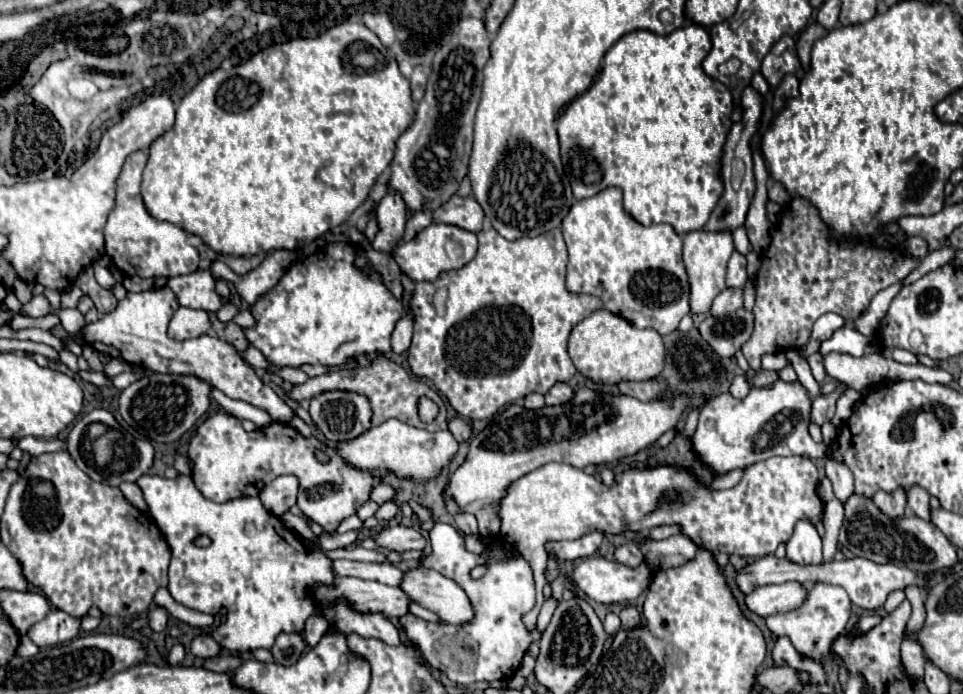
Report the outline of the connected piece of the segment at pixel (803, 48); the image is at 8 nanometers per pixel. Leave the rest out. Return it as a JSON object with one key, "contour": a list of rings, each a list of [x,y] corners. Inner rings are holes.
{"contour":[[[812,21],[798,37],[798,43],[796,43],[796,49],[798,49],[798,57],[800,57],[800,63],[802,67],[808,71],[810,69],[810,49],[812,45],[822,39],[824,35],[828,33],[826,27],[822,27],[818,21]]]}

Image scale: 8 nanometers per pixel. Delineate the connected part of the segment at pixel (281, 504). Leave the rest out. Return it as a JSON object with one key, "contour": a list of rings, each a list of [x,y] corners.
{"contour":[[[282,475],[260,491],[260,501],[264,501],[264,507],[270,513],[282,515],[292,505],[296,505],[296,491],[298,491],[298,479],[294,475]]]}

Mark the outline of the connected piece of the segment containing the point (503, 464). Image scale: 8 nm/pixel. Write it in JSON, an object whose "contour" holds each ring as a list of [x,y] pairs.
{"contour":[[[580,389],[566,405],[544,407],[538,409],[538,413],[512,403],[470,441],[470,453],[464,463],[452,471],[444,497],[454,499],[460,513],[476,515],[480,533],[486,535],[486,541],[494,543],[500,535],[500,519],[496,517],[494,503],[504,495],[504,489],[512,481],[550,461],[584,469],[594,463],[610,463],[636,455],[670,431],[688,403],[690,397],[682,393],[674,393],[674,403],[668,405],[666,401],[642,403],[634,397],[612,393],[596,395],[590,389]]]}

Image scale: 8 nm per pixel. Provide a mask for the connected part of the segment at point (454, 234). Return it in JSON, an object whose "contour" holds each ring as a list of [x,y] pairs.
{"contour":[[[428,225],[420,231],[412,241],[400,243],[394,251],[394,261],[402,269],[402,273],[412,281],[434,281],[440,273],[450,269],[460,269],[468,265],[478,249],[476,233],[468,233],[464,229],[456,229],[454,225]]]}

